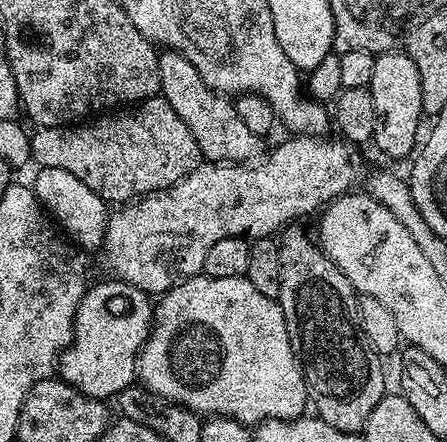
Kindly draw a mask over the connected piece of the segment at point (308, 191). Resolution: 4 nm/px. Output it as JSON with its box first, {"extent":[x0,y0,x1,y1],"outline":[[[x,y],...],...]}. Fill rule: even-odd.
{"extent":[100,134,358,294],"outline":[[[297,134],[286,139],[290,140],[271,152],[269,149],[257,162],[202,162],[172,187],[115,207],[109,213],[100,247],[100,254],[106,259],[107,266],[114,271],[111,273],[123,284],[130,284],[144,293],[161,294],[172,284],[170,264],[166,260],[158,260],[161,256],[170,252],[179,277],[199,275],[204,266],[204,257],[212,246],[216,246],[216,242],[220,242],[220,238],[241,236],[249,237],[251,241],[265,240],[281,233],[289,222],[297,221],[294,219],[310,216],[314,211],[317,213],[330,201],[351,191],[352,184],[358,180],[358,164],[350,153],[352,148],[347,141],[341,138],[326,140],[325,135]]]}

